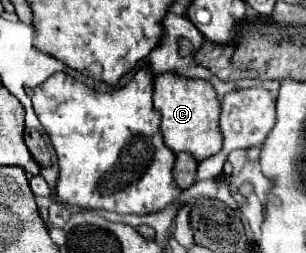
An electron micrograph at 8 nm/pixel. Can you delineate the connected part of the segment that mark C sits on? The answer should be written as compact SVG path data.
M177 74L155 76L155 108L161 114L161 134L165 144L175 152L189 152L195 160L205 160L221 150L219 132L219 100L209 82L195 78L179 78Z

